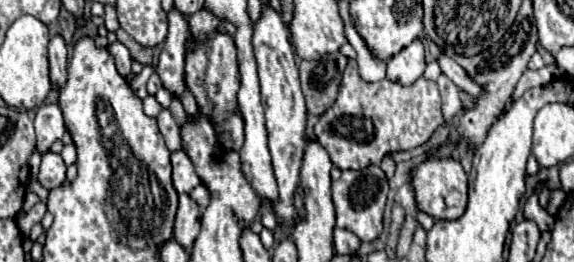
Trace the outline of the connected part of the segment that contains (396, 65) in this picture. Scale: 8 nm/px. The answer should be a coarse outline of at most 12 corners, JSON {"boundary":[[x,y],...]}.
{"boundary":[[414,39],[388,59],[388,79],[402,85],[422,77],[424,43]]}

